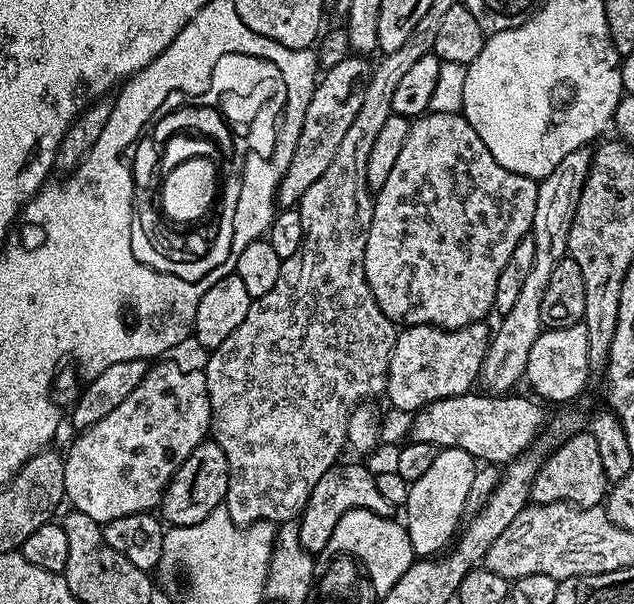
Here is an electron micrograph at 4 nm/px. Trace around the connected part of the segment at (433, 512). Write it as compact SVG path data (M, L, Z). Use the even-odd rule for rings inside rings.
M462 448L439 450L427 472L409 484L408 499L402 509L415 556L432 557L445 550L461 526L466 505L470 511L482 509L499 480L500 473L495 466L486 463L478 467L475 458Z

